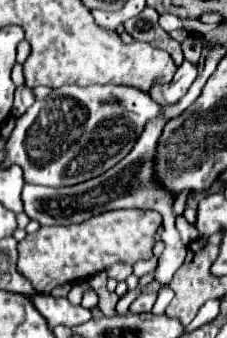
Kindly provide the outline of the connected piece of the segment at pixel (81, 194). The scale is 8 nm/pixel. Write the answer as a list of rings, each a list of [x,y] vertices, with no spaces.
[[[152,120],[144,128],[142,136],[138,138],[136,146],[132,152],[120,160],[114,168],[108,172],[100,174],[98,178],[92,178],[84,184],[68,186],[68,188],[46,188],[46,186],[32,186],[26,184],[22,190],[22,202],[24,202],[24,212],[32,218],[38,220],[42,226],[54,226],[54,224],[78,224],[88,220],[90,216],[102,214],[106,210],[116,210],[116,208],[148,208],[148,210],[158,210],[164,218],[164,232],[160,238],[164,240],[166,248],[162,256],[158,258],[158,268],[156,268],[156,278],[162,284],[168,284],[176,268],[184,262],[186,258],[186,246],[180,242],[178,230],[174,228],[174,214],[172,214],[172,194],[166,192],[160,186],[152,184],[152,160],[154,160],[154,150],[158,136],[164,128],[164,120]]]

